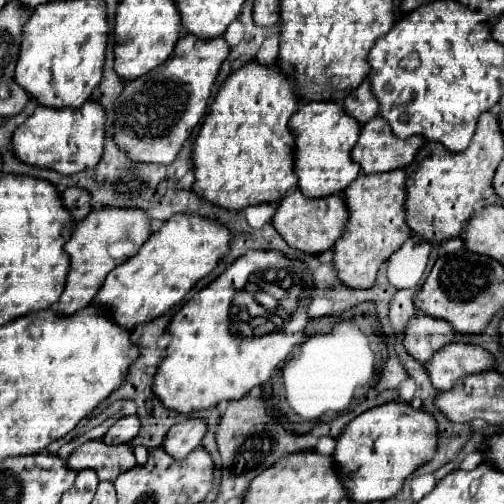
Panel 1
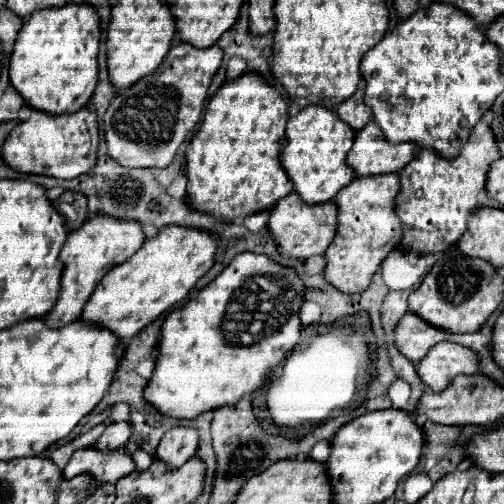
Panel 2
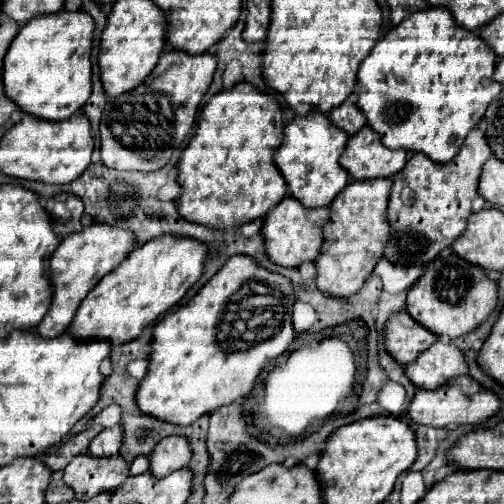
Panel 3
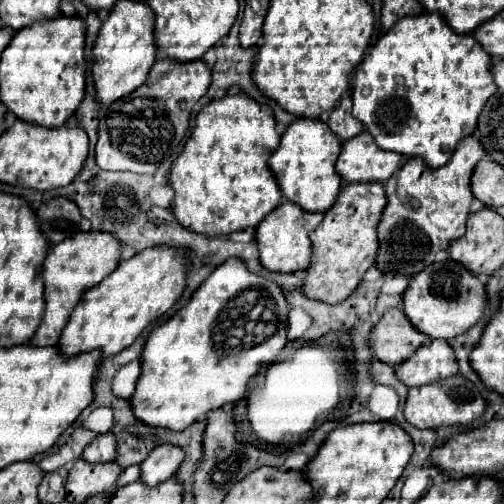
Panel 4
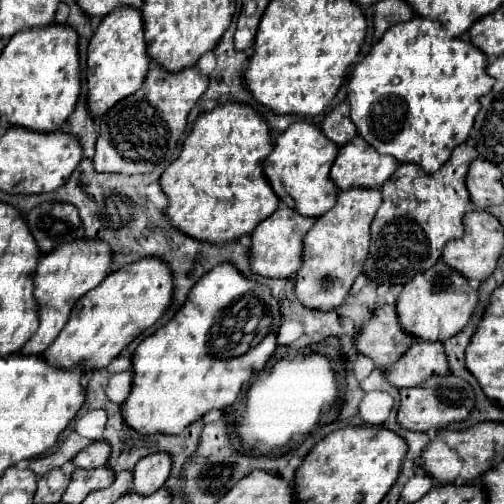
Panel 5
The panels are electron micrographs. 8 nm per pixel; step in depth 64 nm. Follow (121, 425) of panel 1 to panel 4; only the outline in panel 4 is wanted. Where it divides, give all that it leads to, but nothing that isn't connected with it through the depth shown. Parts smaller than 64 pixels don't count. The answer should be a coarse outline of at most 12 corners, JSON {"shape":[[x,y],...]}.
{"shape":[[98,434],[84,450],[86,462],[116,458],[116,436]]}

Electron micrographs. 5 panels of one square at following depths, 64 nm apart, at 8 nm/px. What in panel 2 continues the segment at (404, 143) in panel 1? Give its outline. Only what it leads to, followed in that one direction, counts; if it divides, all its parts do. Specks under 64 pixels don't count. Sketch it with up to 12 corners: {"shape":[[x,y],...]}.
{"shape":[[372,120],[346,162],[358,176],[400,172],[416,144],[392,144]]}

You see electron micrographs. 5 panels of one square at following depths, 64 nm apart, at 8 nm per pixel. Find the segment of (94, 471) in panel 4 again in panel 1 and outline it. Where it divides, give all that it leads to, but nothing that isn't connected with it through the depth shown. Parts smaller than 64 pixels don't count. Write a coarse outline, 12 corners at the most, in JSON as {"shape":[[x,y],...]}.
{"shape":[[88,440],[68,456],[72,470],[92,468],[114,482],[136,466],[130,444]]}

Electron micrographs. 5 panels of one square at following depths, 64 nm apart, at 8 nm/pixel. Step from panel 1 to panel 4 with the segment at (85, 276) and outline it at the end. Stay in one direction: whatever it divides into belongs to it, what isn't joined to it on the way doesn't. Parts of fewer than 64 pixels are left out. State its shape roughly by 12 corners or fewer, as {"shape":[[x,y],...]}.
{"shape":[[78,232],[44,262],[46,310],[30,344],[50,346],[86,290],[120,262],[112,232]]}

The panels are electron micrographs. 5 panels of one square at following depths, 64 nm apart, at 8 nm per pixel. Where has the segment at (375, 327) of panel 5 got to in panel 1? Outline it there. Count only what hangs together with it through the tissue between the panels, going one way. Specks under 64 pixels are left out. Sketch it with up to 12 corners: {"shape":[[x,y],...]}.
{"shape":[[418,312],[406,350],[420,362],[456,340],[452,324]]}

